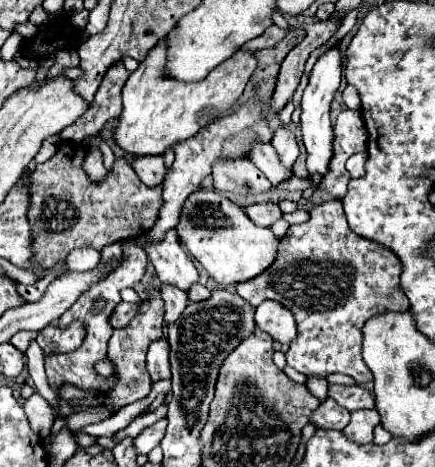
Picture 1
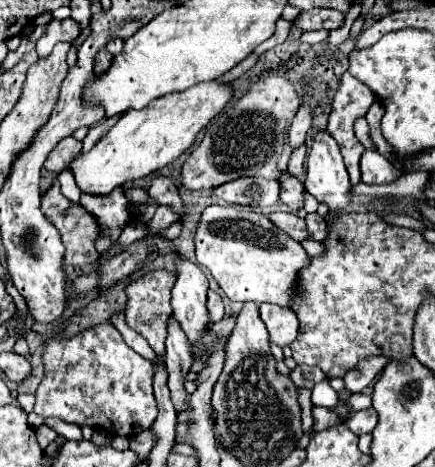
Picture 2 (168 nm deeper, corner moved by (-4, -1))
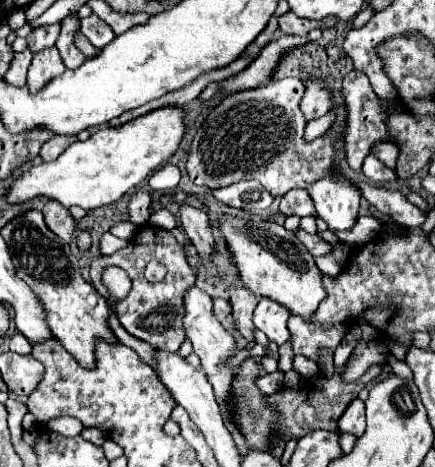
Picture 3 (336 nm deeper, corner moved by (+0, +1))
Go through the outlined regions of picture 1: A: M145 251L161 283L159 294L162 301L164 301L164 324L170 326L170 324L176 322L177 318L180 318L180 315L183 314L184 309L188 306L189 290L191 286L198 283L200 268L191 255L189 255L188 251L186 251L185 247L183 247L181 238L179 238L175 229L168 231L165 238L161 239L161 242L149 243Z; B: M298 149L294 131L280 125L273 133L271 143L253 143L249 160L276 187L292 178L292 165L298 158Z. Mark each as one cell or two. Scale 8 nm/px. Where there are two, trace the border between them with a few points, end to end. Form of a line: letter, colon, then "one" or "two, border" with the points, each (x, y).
A: two, border (161, 285), (173, 285), (187, 295)
B: two, border (271, 143), (281, 163), (291, 170)

